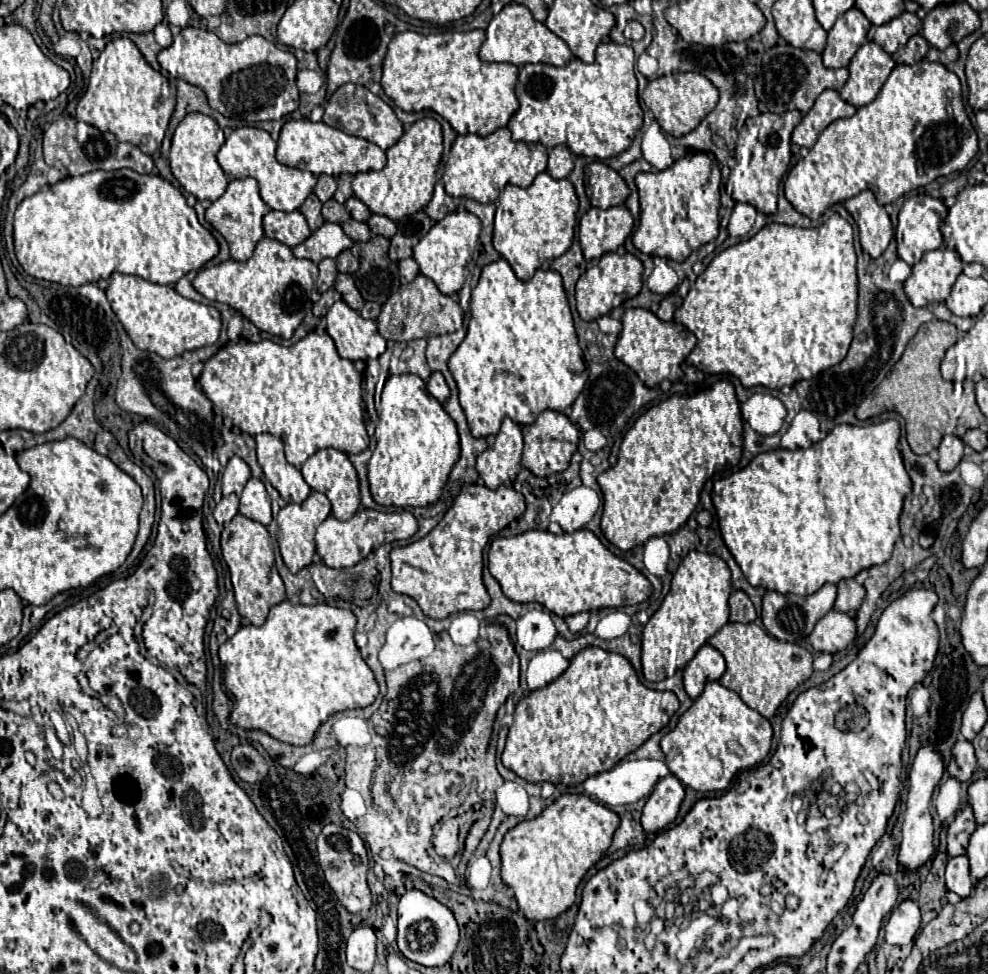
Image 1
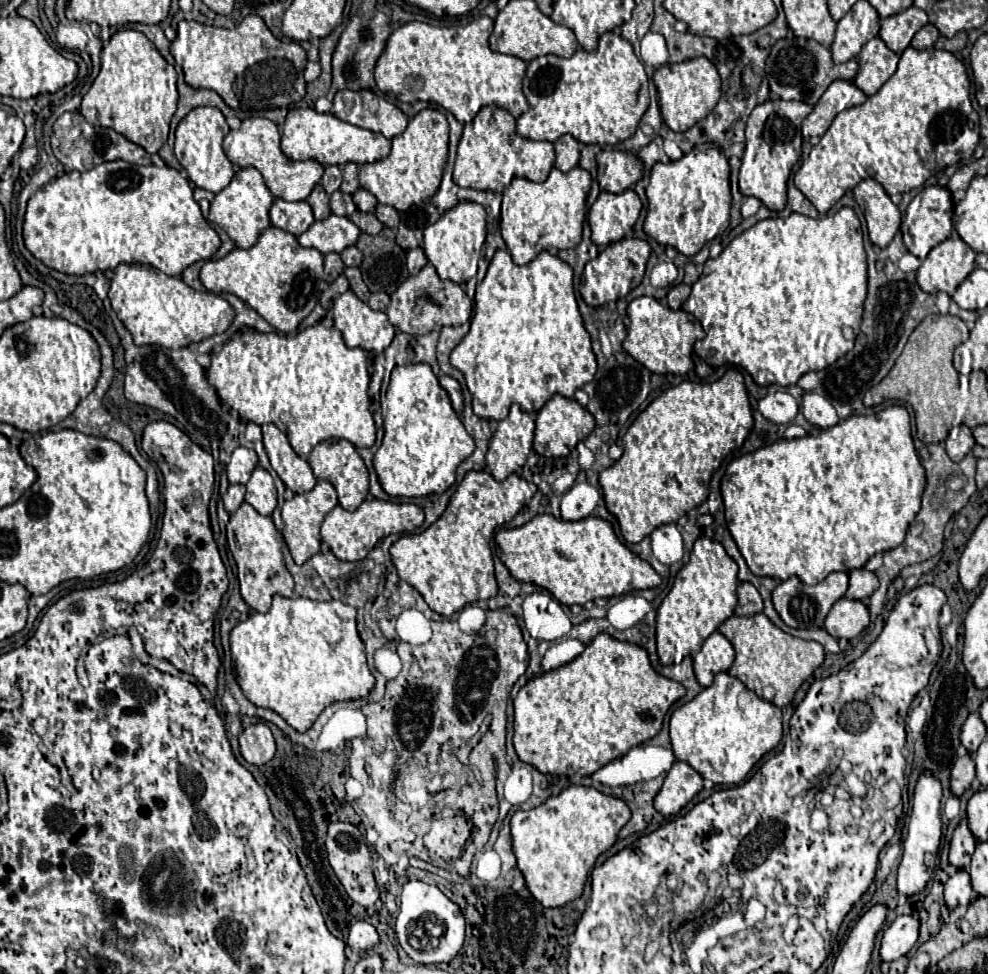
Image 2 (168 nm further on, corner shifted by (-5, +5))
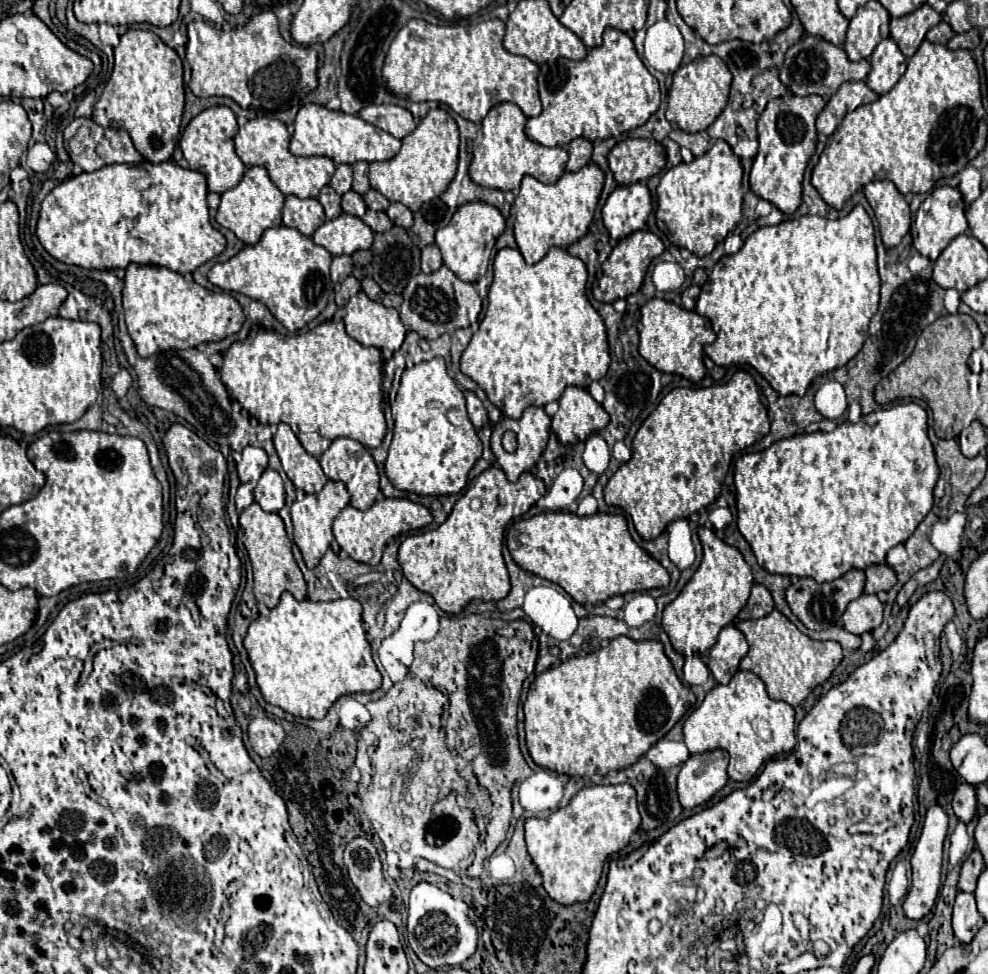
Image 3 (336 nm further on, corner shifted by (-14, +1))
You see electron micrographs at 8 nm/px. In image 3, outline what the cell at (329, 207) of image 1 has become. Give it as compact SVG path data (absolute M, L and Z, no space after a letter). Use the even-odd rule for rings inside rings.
M350 190L350 192L346 192L346 194L342 196L342 210L344 210L346 214L352 214L352 216L362 218L364 212L366 212L366 204L364 204L364 200L362 200L360 194L356 194L356 192Z

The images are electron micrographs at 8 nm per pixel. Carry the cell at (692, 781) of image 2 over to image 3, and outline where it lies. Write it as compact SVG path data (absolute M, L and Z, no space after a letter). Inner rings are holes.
M712 750L690 756L678 774L678 800L684 810L708 802L726 782L728 756L724 750Z

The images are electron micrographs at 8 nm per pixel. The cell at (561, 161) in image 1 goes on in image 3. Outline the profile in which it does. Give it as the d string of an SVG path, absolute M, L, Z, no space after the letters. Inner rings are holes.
M576 138L568 144L566 152L570 154L570 160L566 164L568 170L576 172L580 170L582 166L586 166L590 162L590 156L592 156L592 142L586 140L586 138Z

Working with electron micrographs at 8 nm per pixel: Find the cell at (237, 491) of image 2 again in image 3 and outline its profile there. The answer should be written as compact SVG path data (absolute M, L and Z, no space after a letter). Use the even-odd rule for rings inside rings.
M240 484L238 492L236 492L236 508L238 508L238 512L246 510L252 502L254 502L254 496L252 496L252 484Z

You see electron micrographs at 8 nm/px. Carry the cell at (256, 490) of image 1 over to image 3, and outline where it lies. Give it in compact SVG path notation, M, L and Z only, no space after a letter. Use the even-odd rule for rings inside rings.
M266 468L254 488L254 498L266 512L278 512L284 506L284 484L276 470Z

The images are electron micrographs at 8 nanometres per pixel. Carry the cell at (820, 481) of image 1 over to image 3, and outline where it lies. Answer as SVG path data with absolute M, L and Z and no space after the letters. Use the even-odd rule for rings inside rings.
M914 402L910 404L896 404L888 410L876 410L860 418L860 422L842 422L832 432L814 432L814 434L798 434L780 442L774 442L762 454L746 454L736 460L734 464L734 484L736 484L736 510L738 510L738 530L750 544L758 564L770 574L784 574L784 576L810 576L818 584L832 582L846 574L850 568L864 570L870 564L882 564L886 552L898 544L904 544L916 526L926 518L932 508L932 492L938 480L938 466L934 460L934 448L928 440L928 424L926 424L926 410Z

